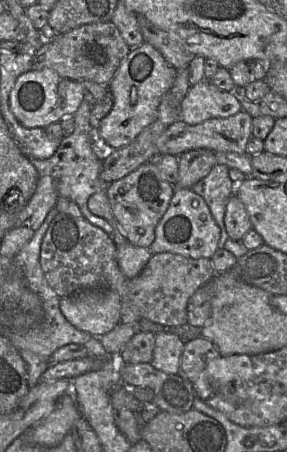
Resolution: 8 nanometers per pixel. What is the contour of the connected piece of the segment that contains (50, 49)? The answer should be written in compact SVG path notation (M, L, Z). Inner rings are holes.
M112 21L86 24L68 32L57 34L53 39L44 39L33 58L33 68L48 68L54 70L63 78L81 82L89 80L108 86L121 61L130 50ZM97 52L104 52L106 55L105 63L98 64L93 60L93 54Z

